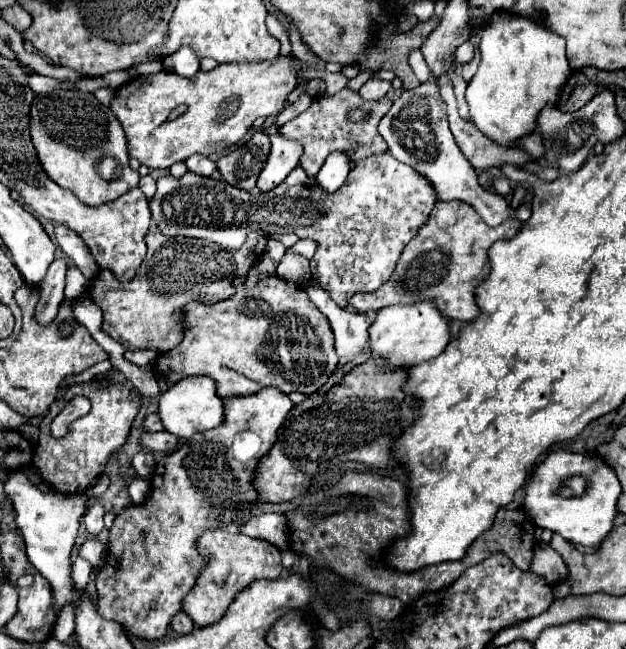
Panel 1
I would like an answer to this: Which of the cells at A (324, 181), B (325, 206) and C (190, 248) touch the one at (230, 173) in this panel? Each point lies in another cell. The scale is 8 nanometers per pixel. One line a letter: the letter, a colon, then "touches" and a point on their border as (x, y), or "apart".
A: apart
B: touches (230, 184)
C: apart

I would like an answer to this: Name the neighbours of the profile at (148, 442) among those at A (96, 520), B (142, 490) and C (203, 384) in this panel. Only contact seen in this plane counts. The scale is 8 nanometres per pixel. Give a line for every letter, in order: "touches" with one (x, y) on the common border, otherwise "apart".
A: apart
B: apart
C: touches (172, 433)

